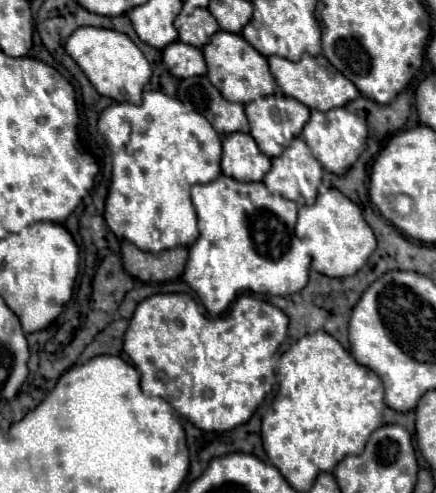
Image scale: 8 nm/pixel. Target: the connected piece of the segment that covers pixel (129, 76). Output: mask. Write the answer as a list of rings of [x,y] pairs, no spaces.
[[[84,26],[72,32],[72,36],[66,42],[66,52],[74,58],[74,62],[82,68],[82,72],[88,76],[88,80],[100,94],[116,102],[140,104],[142,90],[152,76],[152,68],[140,52],[140,48],[126,34],[118,30]]]

